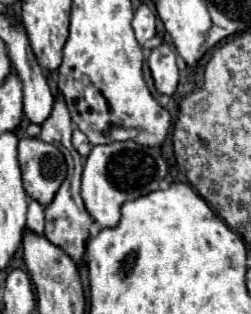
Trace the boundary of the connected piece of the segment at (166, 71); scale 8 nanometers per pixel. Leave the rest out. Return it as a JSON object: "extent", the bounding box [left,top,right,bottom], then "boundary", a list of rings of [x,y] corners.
{"extent":[148,45,178,95],"boundary":[[[168,45],[156,47],[148,57],[148,65],[158,93],[172,95],[178,87],[178,67],[176,67],[174,51]]]}

